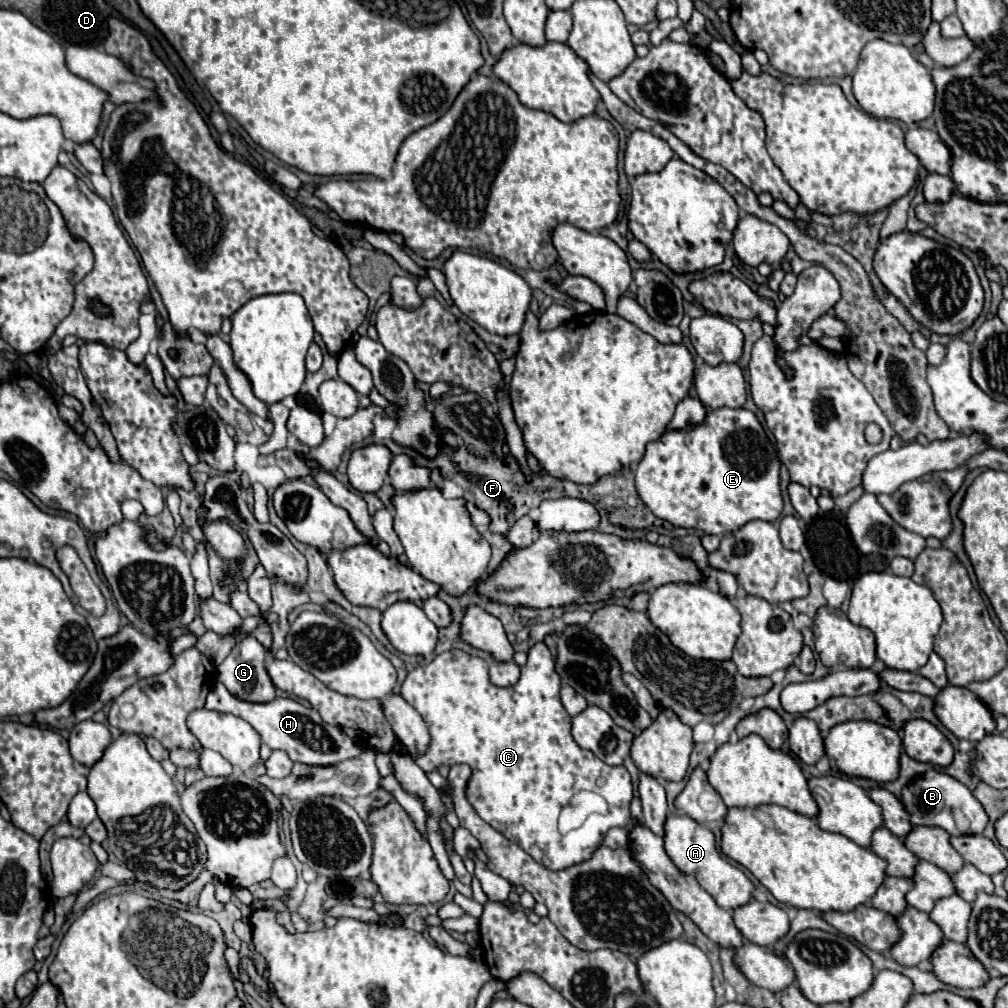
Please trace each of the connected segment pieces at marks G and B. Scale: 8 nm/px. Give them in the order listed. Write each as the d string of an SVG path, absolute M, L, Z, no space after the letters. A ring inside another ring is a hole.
M246 636L230 656L218 664L218 680L232 696L246 702L270 702L276 698L276 688L264 666L264 646Z
M928 770L924 776L918 776L902 790L902 802L906 810L910 812L910 822L914 826L940 826L952 836L960 834L982 834L982 830L988 824L988 816L982 808L982 804L974 798L974 794L956 778ZM960 818L964 818L966 826L960 826Z

